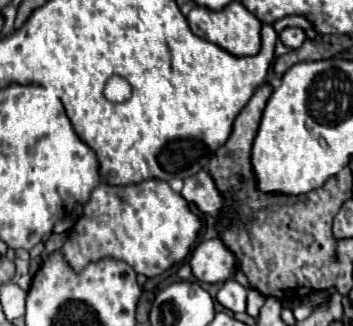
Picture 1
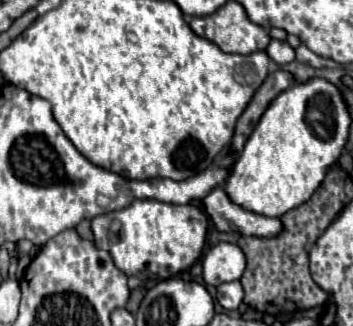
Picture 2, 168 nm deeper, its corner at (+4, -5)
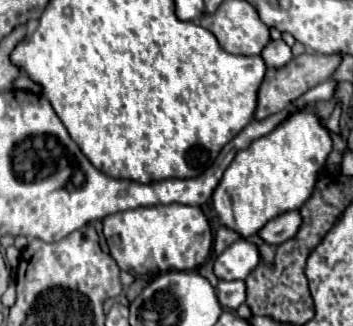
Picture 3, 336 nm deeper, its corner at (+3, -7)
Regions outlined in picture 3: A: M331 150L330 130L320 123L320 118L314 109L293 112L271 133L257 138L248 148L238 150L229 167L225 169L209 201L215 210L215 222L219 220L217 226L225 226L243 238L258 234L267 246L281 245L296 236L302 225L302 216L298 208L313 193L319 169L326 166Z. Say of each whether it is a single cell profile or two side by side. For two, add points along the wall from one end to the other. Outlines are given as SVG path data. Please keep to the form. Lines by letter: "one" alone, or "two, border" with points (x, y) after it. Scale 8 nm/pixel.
A: two, border (298, 209), (284, 211), (273, 217), (258, 233)

